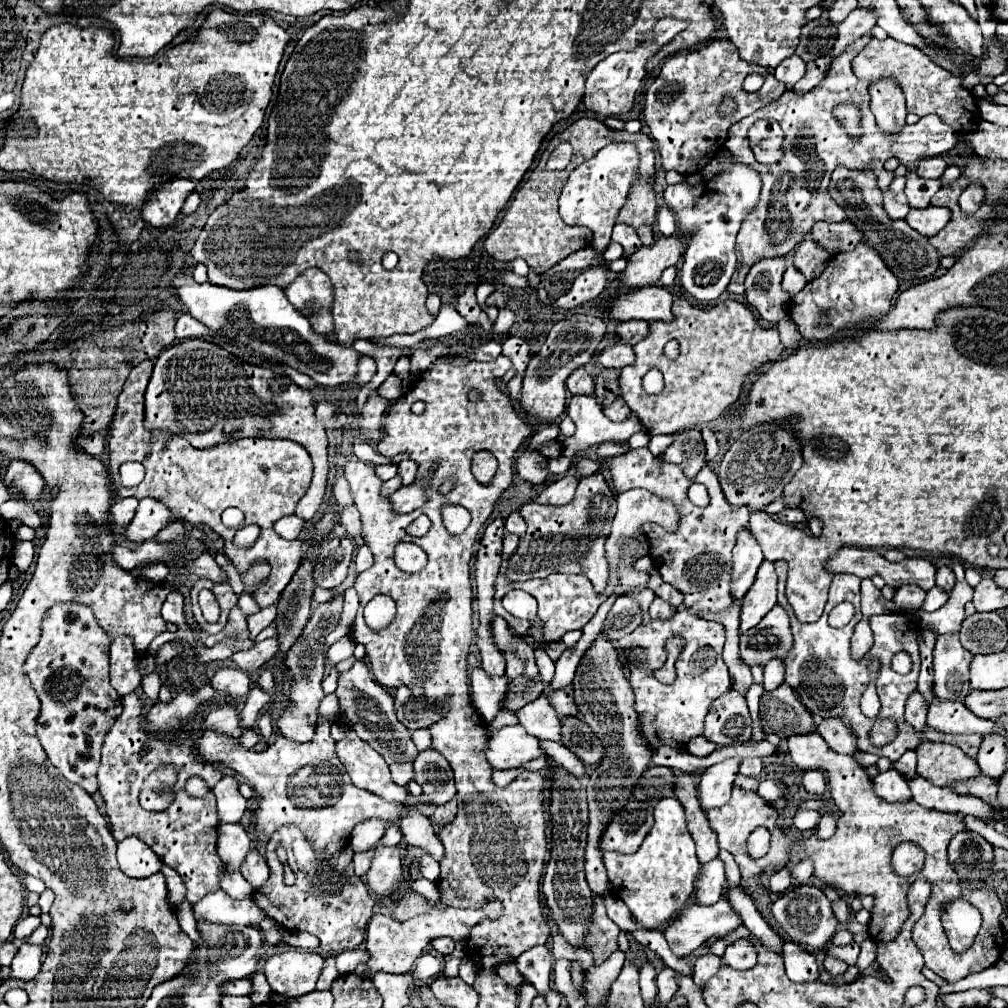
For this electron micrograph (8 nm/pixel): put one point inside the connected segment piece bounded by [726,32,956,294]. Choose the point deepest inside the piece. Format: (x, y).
(794, 196)

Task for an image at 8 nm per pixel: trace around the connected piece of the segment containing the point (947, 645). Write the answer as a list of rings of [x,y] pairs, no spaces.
[[[946,634],[938,636],[936,650],[934,650],[934,696],[942,700],[964,700],[970,692],[970,660],[974,658],[972,652],[968,652],[960,640],[958,634]]]

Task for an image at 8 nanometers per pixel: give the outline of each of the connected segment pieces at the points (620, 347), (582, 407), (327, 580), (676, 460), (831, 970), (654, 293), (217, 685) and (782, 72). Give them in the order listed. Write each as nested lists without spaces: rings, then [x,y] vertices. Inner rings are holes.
[[[616,340],[610,348],[606,348],[606,350],[600,352],[600,354],[596,354],[596,360],[598,360],[604,368],[616,368],[616,370],[620,370],[620,368],[624,368],[624,366],[634,364],[634,350],[632,350],[632,346],[620,344],[620,342]]]
[[[572,396],[568,416],[576,424],[574,436],[564,440],[564,456],[568,458],[600,442],[628,442],[632,434],[642,430],[642,422],[634,414],[624,422],[608,420],[592,396]]]
[[[334,538],[328,542],[314,566],[314,584],[326,590],[340,586],[348,576],[348,566],[352,562],[354,542],[350,538]]]
[[[686,428],[678,432],[676,440],[662,454],[664,462],[678,464],[688,478],[694,478],[706,464],[706,448],[698,428]]]
[[[826,956],[822,964],[824,964],[824,968],[826,968],[826,972],[828,972],[830,976],[840,976],[840,974],[844,974],[846,968],[848,968],[842,960],[838,960],[838,958],[834,958],[834,956]]]
[[[646,286],[628,294],[616,296],[608,304],[608,318],[612,320],[664,320],[670,322],[674,296],[660,286]]]
[[[222,668],[212,678],[211,686],[215,690],[232,694],[232,696],[242,696],[242,694],[248,694],[250,690],[250,678],[240,669]],[[219,672],[224,672],[222,674],[224,678],[218,677]]]
[[[790,56],[776,68],[774,76],[782,84],[796,84],[804,76],[804,66],[806,64],[798,56]]]

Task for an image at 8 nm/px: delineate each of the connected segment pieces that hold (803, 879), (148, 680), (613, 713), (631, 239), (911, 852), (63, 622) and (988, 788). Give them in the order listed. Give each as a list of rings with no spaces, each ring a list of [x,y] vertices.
[[[802,860],[798,864],[792,866],[792,878],[794,878],[794,884],[806,884],[810,880],[814,872],[814,864],[810,864],[810,860]]]
[[[152,672],[149,675],[143,677],[141,681],[141,687],[145,695],[150,699],[155,699],[159,701],[158,694],[161,688],[162,682],[160,675]]]
[[[598,636],[592,646],[584,652],[576,676],[574,676],[574,700],[586,724],[596,732],[602,740],[606,756],[600,766],[596,766],[588,776],[588,808],[590,808],[590,826],[588,826],[588,846],[586,846],[586,882],[590,890],[610,890],[610,882],[606,878],[606,868],[602,864],[602,852],[598,850],[600,836],[606,824],[612,820],[614,810],[622,808],[632,796],[634,782],[640,780],[642,772],[650,766],[652,750],[646,744],[644,734],[640,732],[638,714],[634,710],[634,694],[630,682],[624,676],[622,662],[614,644],[606,636]]]
[[[616,222],[614,230],[612,230],[612,242],[622,244],[624,252],[630,256],[640,248],[640,238],[636,234],[636,230],[632,226],[626,226],[622,222]]]
[[[900,844],[894,850],[894,856],[892,856],[894,872],[900,874],[900,876],[916,874],[924,864],[924,856],[922,854],[924,854],[924,850],[914,846],[914,844]]]
[[[56,604],[54,608],[48,610],[42,622],[42,638],[38,646],[32,650],[30,658],[26,660],[26,674],[32,680],[32,686],[42,704],[40,718],[38,718],[38,738],[48,754],[48,760],[64,774],[66,780],[82,786],[88,794],[94,794],[98,790],[96,770],[100,764],[102,740],[122,712],[122,698],[110,686],[110,680],[108,680],[108,670],[110,670],[110,658],[106,652],[108,644],[110,644],[110,638],[98,626],[88,606]]]
[[[978,774],[976,778],[970,778],[970,780],[964,780],[964,782],[952,782],[952,790],[956,794],[970,794],[970,796],[982,798],[994,810],[1002,808],[998,804],[998,780],[990,778],[986,774]]]

